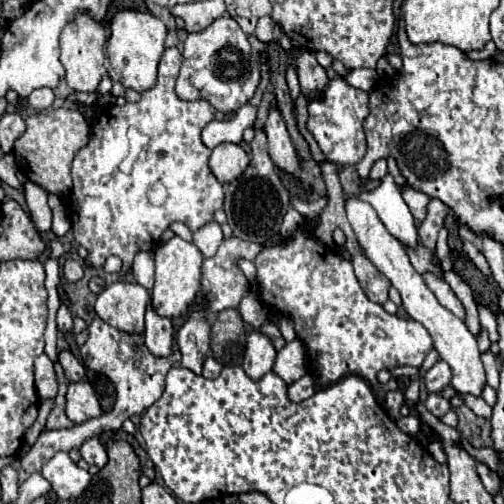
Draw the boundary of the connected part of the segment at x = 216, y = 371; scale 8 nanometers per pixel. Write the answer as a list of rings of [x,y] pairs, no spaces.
[[[212,356],[210,358],[206,358],[206,362],[204,362],[204,372],[202,372],[202,376],[204,378],[216,378],[219,376],[222,371],[223,366],[218,364]]]

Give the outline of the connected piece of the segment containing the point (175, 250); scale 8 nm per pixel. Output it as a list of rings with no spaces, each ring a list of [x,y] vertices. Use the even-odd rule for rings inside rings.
[[[174,236],[172,240],[164,242],[154,250],[154,258],[156,258],[156,282],[152,288],[152,308],[158,316],[180,318],[192,306],[200,290],[200,266],[204,256],[194,244],[182,240],[180,236]]]

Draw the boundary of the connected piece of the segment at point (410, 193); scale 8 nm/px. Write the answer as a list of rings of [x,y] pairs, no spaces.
[[[406,186],[402,190],[402,196],[404,196],[404,202],[408,204],[408,208],[412,210],[412,216],[416,218],[416,222],[418,224],[424,222],[424,218],[426,218],[426,204],[428,204],[430,198],[424,192],[418,192],[418,190],[410,188],[410,186]]]

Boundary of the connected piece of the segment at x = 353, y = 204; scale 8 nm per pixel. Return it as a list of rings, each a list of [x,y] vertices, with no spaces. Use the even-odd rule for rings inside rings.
[[[346,196],[344,200],[344,208],[346,208],[346,216],[348,216],[348,222],[366,254],[366,258],[392,282],[392,286],[402,294],[402,306],[406,308],[408,316],[414,318],[416,322],[420,322],[432,336],[434,340],[434,348],[438,350],[440,358],[444,362],[448,362],[450,370],[452,370],[452,386],[454,390],[462,392],[462,394],[474,394],[474,396],[480,396],[484,384],[486,384],[486,374],[484,374],[484,366],[482,366],[482,360],[480,360],[480,350],[478,350],[478,344],[476,344],[476,338],[470,334],[470,330],[466,328],[466,324],[456,318],[448,308],[444,308],[434,292],[424,284],[422,276],[414,270],[414,266],[410,264],[410,258],[408,258],[408,250],[406,246],[396,240],[386,228],[384,224],[380,222],[376,210],[368,204],[368,202],[362,202],[358,196]]]

